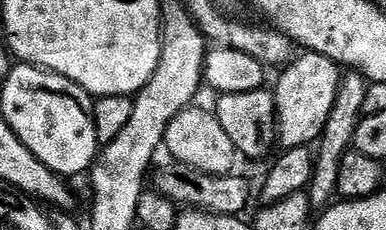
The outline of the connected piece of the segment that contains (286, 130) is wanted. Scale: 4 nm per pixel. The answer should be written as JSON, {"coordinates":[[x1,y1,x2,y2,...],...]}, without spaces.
{"coordinates":[[301,52,294,57,288,66,280,71,281,79,277,82,275,89,275,101,277,112,275,115,275,138,280,144,282,151,300,146,309,146,316,143,325,132,325,125,331,116,331,108,335,108,335,96,341,83,343,74,337,63,331,61,327,56,319,56,312,52]]}

